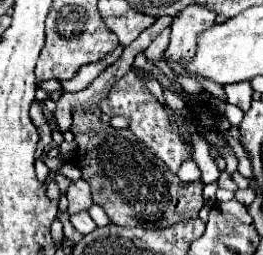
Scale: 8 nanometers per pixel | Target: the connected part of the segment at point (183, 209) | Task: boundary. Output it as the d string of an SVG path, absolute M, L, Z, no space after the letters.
M95 106L73 110L71 132L77 142L73 162L83 170L83 180L91 182L93 202L99 204L117 226L169 228L177 222L197 218L203 208L203 180L183 182L151 150L139 142L131 130L115 130L99 118Z

